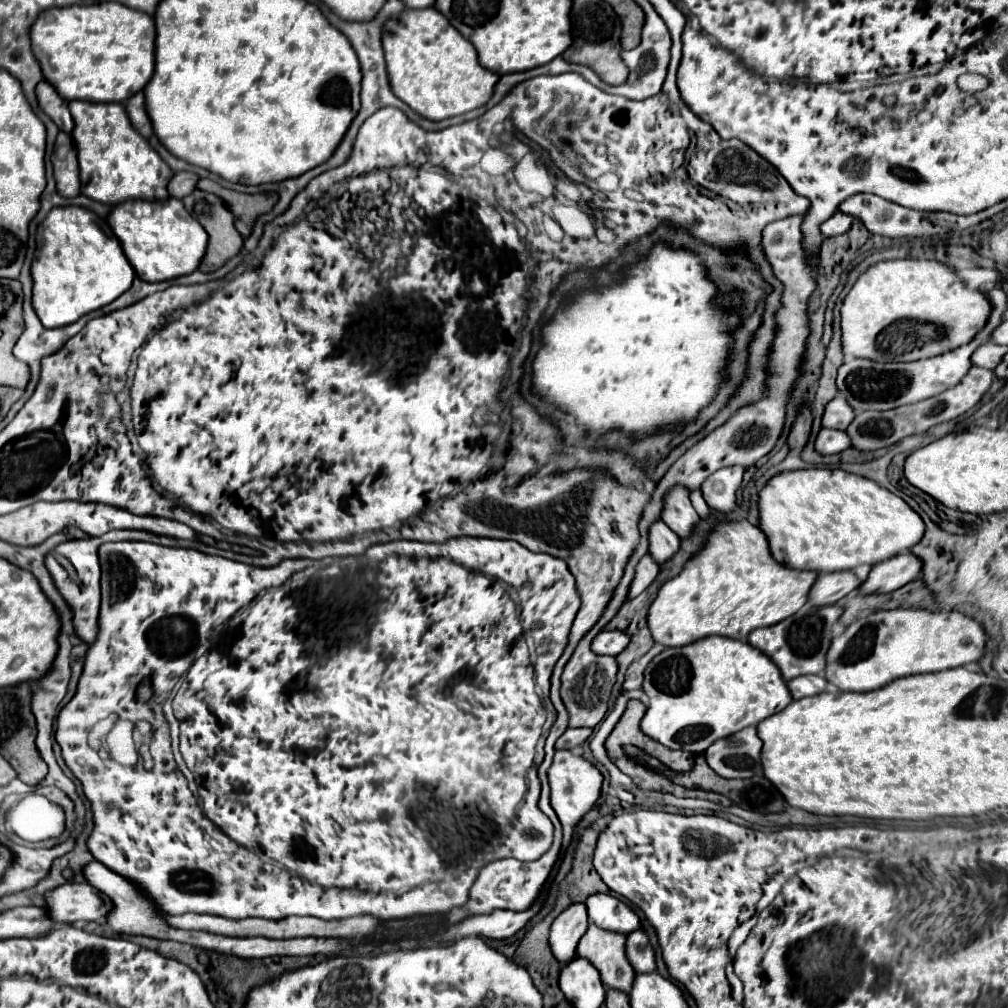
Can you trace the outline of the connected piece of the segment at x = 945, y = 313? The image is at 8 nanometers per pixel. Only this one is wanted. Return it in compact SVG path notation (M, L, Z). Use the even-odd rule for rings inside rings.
M894 259L880 261L864 271L842 305L842 347L846 355L866 357L872 361L918 361L948 353L966 345L984 329L992 311L992 303L982 291L966 287L958 273L934 259Z

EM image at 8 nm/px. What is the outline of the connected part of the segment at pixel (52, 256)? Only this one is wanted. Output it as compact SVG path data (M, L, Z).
M70 205L54 207L38 227L32 279L32 307L40 323L52 329L70 325L82 315L118 299L130 289L134 281L134 269L124 257L120 241L104 231L98 215L90 209Z

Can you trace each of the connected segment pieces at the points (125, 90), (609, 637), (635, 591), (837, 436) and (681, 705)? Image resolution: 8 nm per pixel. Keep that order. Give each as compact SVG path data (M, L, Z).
M120 3L48 9L32 25L30 39L44 77L66 101L82 99L92 103L124 103L132 93L142 91L154 73L154 17Z
M600 631L592 641L592 651L598 655L618 655L628 647L628 635L622 631Z
M650 555L642 557L642 561L636 567L636 577L632 581L632 587L630 587L630 595L628 597L634 599L636 595L640 595L654 581L656 573L658 573L658 565L652 561L652 557Z
M822 429L816 437L816 451L822 455L836 455L846 449L850 449L852 443L848 441L846 431L836 431L836 429Z
M718 635L700 639L694 645L664 649L646 667L642 689L650 697L648 711L642 719L642 731L670 749L682 749L690 753L704 753L704 749L708 749L708 745L714 741L730 737L748 725L758 725L776 711L782 711L792 701L788 685L780 677L780 669L770 657L744 641Z

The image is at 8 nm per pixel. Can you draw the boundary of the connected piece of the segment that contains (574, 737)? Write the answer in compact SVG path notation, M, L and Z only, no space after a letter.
M566 729L558 741L556 741L556 749L574 749L578 745L582 745L588 737L592 735L592 729Z

